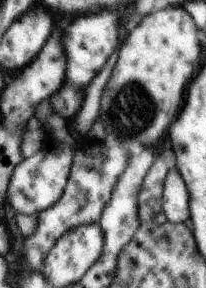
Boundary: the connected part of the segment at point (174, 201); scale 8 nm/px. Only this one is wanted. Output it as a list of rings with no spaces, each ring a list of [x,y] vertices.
[[[171,168],[164,179],[162,211],[171,223],[181,223],[190,217],[189,194],[178,169]]]

